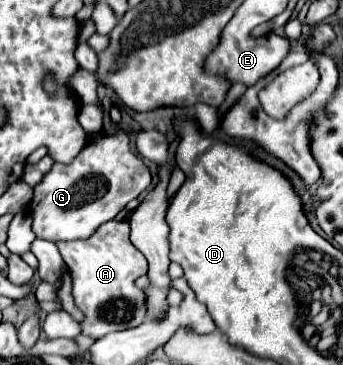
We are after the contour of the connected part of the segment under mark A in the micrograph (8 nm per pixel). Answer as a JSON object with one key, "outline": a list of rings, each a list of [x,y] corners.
{"outline":[[[110,220],[98,228],[90,240],[60,241],[56,246],[74,278],[72,296],[84,312],[82,334],[102,338],[116,330],[128,330],[148,318],[146,294],[136,288],[136,280],[148,272],[146,258],[130,244],[128,222]]]}

